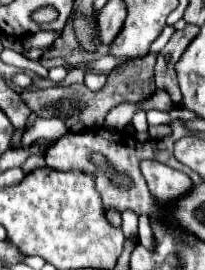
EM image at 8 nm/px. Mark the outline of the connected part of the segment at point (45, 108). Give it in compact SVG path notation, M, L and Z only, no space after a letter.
M148 54L144 58L130 60L130 62L122 64L120 68L112 70L108 74L106 86L98 92L88 90L84 84L70 84L70 86L54 86L54 88L44 88L44 90L28 88L26 92L20 94L20 98L40 118L54 118L58 114L72 114L72 124L82 122L86 128L102 128L102 122L104 122L110 108L114 108L116 104L126 102L126 100L130 100L130 102L144 100L156 90L156 86L140 86L140 84L148 84L152 80L156 56L158 54Z

